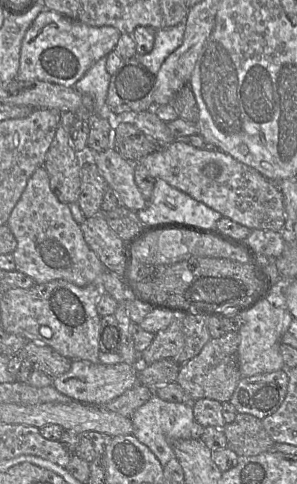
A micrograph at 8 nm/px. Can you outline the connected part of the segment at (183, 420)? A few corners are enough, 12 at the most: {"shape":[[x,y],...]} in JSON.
{"shape":[[154,394],[134,412],[132,435],[163,467],[191,438],[191,403]]}

